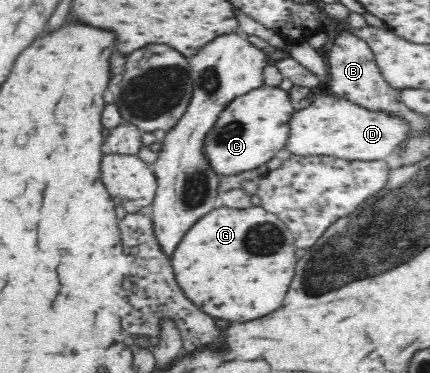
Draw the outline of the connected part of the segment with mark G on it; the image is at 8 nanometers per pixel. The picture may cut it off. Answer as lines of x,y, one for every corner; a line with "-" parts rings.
219,204
186,231
170,262
177,284
194,305
216,319
244,323
282,307
284,295
294,277
294,265
298,261
294,252
297,249
295,242
288,226
262,206
230,209

